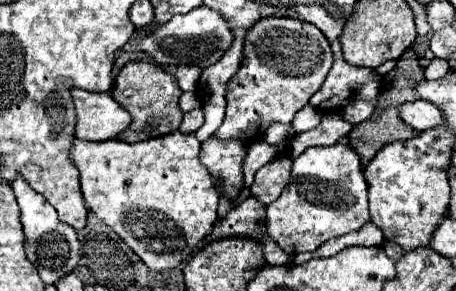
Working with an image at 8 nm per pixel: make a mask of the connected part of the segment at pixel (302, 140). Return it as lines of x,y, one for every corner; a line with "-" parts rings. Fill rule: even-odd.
324,115
318,127
314,127
312,131
298,133
294,137
292,147
290,147
290,157
294,159
296,155
300,155
308,147
334,145
342,137
346,137
350,133
350,129
352,129
352,125
348,121
344,121
340,115

